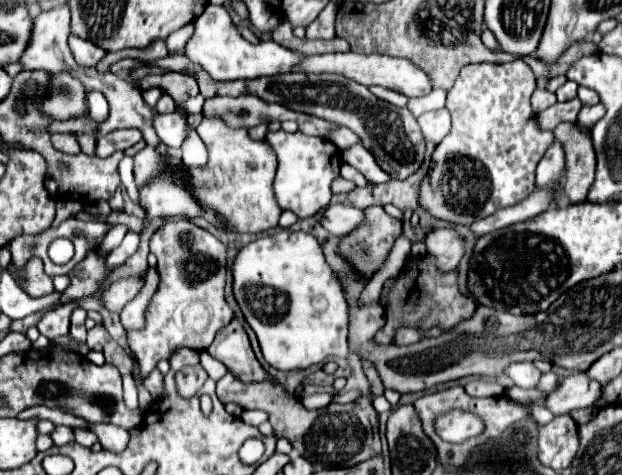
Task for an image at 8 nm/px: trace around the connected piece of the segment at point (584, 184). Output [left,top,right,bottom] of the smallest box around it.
[554,123,596,203]

